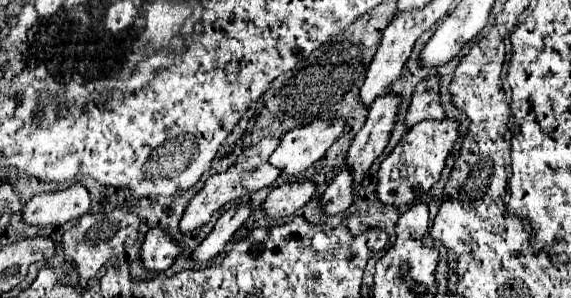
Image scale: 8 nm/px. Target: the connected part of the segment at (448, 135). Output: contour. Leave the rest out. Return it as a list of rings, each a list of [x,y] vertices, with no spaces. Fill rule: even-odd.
[[[448,119],[422,121],[416,127],[412,127],[392,149],[392,153],[380,163],[380,169],[376,173],[376,199],[382,205],[392,207],[404,207],[420,199],[422,191],[428,191],[440,179],[446,157],[450,155],[456,137],[458,137],[458,123]],[[394,169],[398,169],[398,177],[392,175]]]

